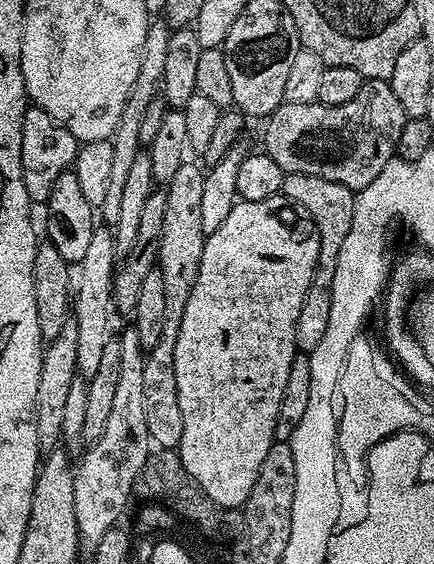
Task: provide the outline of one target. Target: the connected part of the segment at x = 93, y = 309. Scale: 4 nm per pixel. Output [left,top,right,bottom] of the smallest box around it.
[71,229,119,379]

